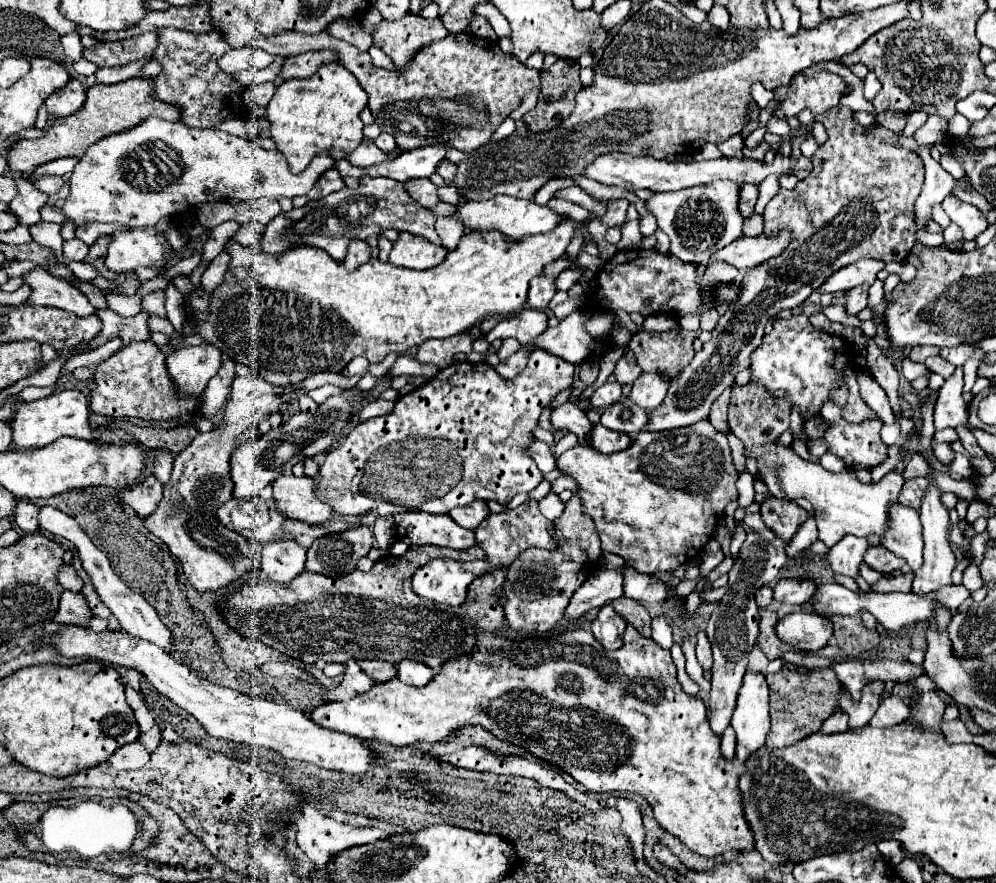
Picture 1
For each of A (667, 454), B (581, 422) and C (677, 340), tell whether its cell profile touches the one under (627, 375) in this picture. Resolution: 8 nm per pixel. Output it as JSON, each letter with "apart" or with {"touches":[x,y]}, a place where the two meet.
{"A":"apart","B":"apart","C":{"touches":[636,360]}}

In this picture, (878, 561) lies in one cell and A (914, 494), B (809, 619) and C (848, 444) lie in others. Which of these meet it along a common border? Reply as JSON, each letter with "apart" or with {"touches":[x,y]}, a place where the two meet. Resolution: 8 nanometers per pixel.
{"A":"apart","B":"apart","C":"apart"}

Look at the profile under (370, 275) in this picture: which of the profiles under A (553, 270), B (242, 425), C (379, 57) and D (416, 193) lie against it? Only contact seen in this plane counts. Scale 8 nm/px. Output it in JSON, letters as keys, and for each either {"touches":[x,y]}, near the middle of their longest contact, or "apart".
{"A":{"touches":[538,275]},"B":{"touches":[263,379]},"C":"apart","D":"apart"}

